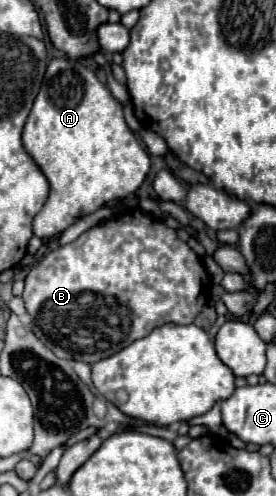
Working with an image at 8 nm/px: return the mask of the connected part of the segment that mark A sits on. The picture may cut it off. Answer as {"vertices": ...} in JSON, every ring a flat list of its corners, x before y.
{"vertices":[[54,58,26,120,22,142,50,182,50,196,34,216,34,234,52,238,110,200,134,194,150,170,150,156,128,128,120,102,84,64]]}

